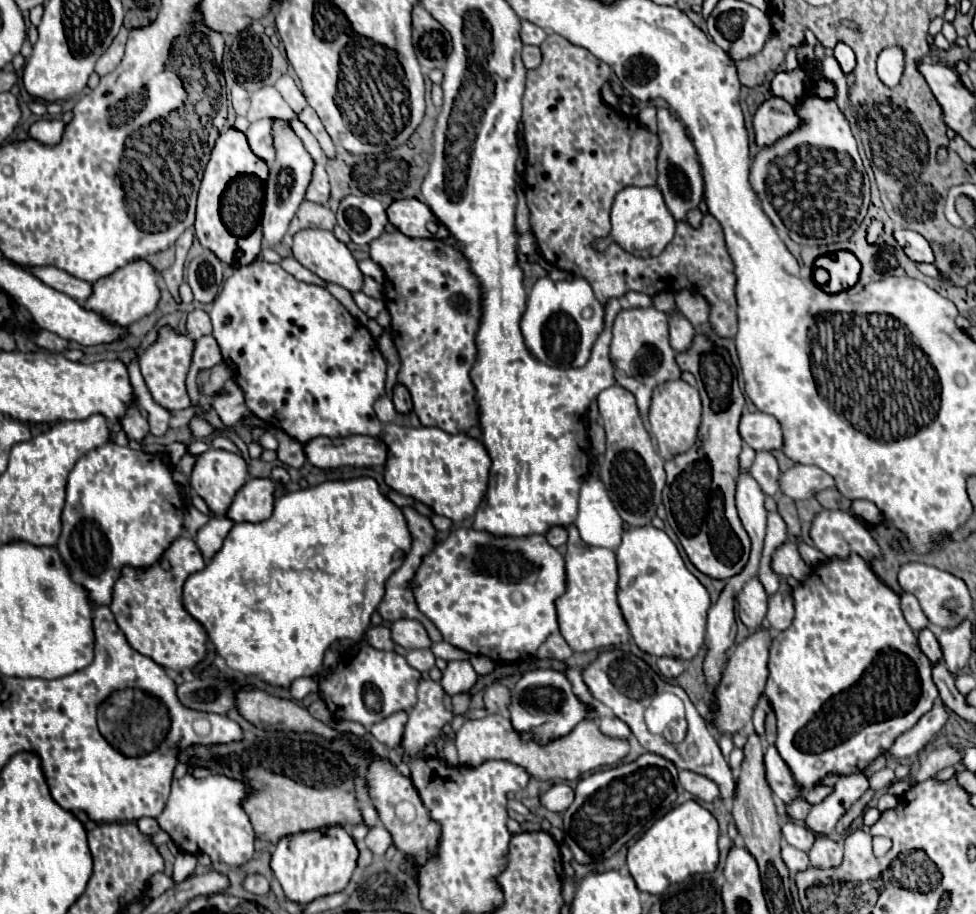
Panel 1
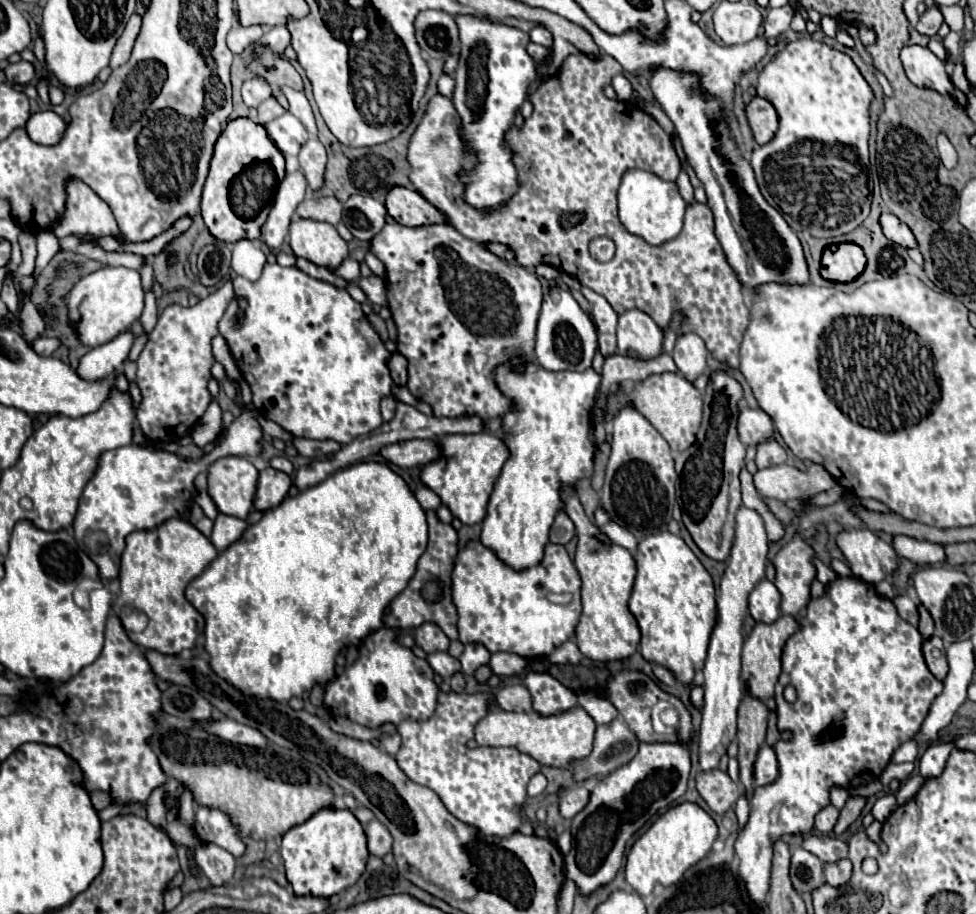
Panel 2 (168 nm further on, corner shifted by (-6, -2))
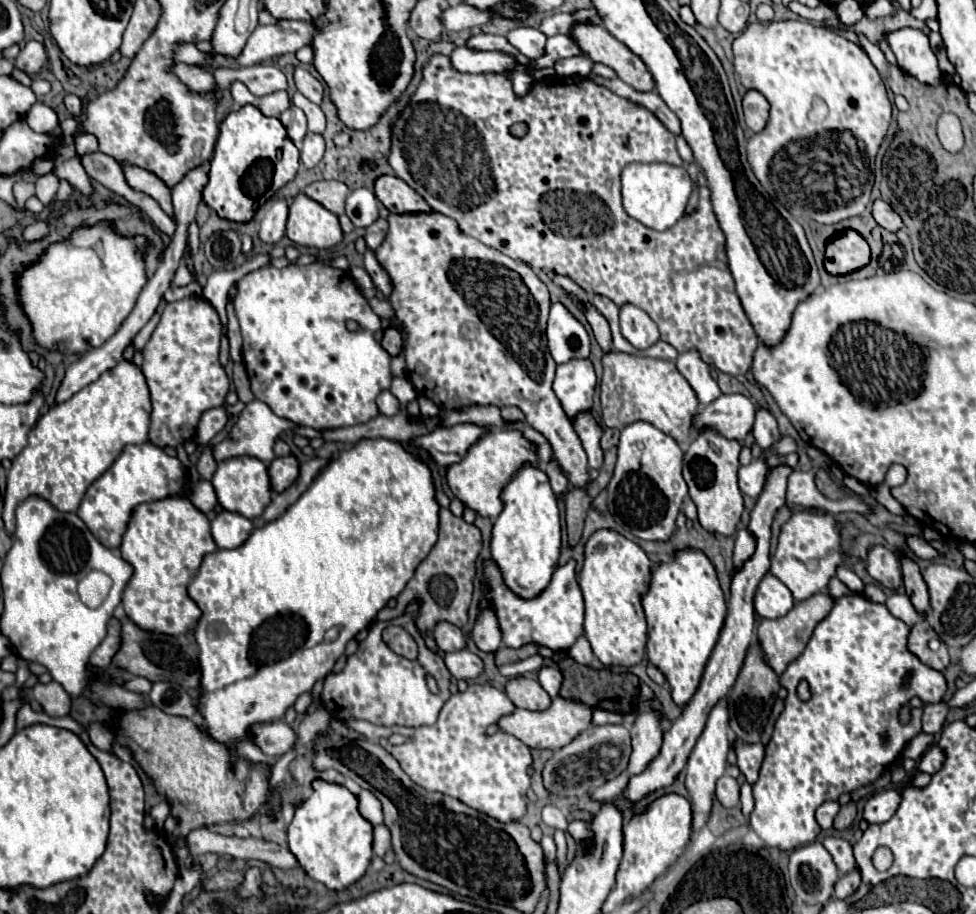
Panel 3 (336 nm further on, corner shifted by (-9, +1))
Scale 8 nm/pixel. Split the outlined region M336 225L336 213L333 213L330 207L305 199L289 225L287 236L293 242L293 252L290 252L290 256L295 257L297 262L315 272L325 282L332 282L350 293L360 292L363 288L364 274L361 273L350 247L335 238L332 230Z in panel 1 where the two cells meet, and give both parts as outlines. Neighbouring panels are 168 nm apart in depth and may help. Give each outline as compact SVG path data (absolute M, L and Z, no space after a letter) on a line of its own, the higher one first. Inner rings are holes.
M305 199L289 225L287 236L291 238L297 232L309 228L332 231L336 225L336 213L333 213L330 207L314 204Z
M309 228L297 232L290 241L293 242L293 252L290 252L290 256L295 257L297 262L311 272L315 272L319 278L341 286L350 293L361 291L364 274L359 269L358 261L354 258L350 247L337 240L332 231Z

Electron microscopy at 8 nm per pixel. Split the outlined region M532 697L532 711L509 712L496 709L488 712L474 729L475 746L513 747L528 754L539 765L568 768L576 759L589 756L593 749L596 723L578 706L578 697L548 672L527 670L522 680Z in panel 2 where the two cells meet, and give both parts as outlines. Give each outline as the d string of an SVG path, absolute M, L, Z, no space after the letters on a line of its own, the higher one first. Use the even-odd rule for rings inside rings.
M527 670L522 680L532 697L532 711L549 716L578 706L578 697L548 672Z
M581 706L559 714L538 714L535 711L509 712L496 709L488 712L474 729L475 746L513 747L528 754L539 765L568 768L576 759L589 756L593 749L596 723Z

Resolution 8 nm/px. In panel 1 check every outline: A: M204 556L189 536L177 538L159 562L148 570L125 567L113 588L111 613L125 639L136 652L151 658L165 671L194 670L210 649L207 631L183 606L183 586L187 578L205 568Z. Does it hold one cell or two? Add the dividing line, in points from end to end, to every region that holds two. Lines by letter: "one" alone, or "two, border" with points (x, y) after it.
A: one

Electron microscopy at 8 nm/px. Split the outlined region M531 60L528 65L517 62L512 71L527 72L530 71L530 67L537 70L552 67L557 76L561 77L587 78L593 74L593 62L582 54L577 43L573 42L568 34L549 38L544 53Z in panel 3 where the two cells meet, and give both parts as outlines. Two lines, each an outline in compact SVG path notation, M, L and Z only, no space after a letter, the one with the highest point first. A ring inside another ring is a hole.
M568 34L554 35L546 43L544 53L537 56L535 59L531 59L528 65L524 63L516 63L516 66L512 71L527 72L532 69L548 69L554 68L554 65L559 59L565 59L567 57L573 57L583 55L580 48L577 47L577 43L573 42L572 38L569 38Z
M584 55L559 59L554 65L557 76L587 78L593 74L593 62Z

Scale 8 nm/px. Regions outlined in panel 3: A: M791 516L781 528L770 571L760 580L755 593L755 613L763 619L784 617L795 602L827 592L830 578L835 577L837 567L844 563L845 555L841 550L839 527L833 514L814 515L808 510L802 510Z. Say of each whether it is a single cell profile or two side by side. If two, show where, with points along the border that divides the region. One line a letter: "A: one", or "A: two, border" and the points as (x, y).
A: two, border (769, 573), (771, 572), (787, 588), (794, 602)

